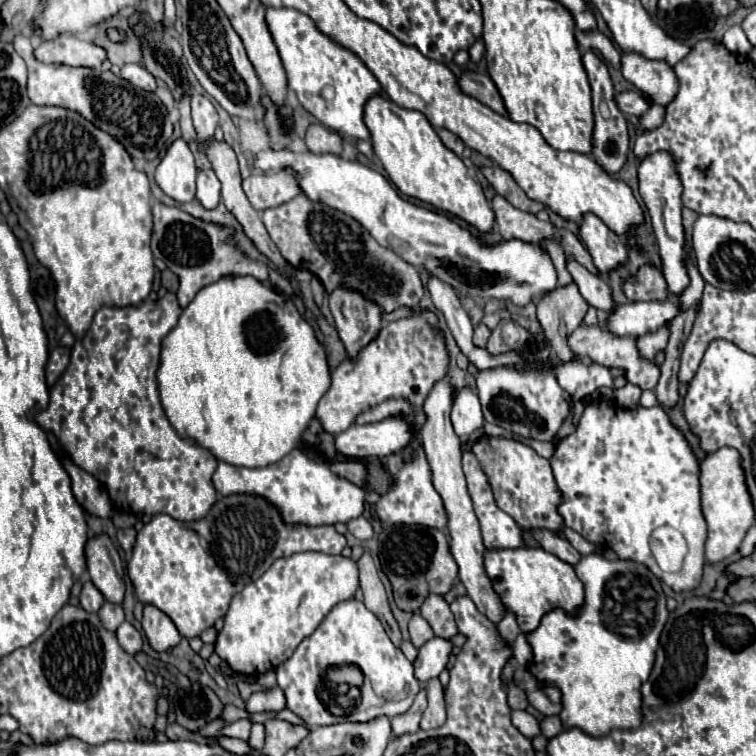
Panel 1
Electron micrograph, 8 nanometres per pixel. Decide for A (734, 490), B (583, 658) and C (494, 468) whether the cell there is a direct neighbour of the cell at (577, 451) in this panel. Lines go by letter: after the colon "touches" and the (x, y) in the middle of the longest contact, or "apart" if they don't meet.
A: touches (702, 512)
B: touches (644, 566)
C: touches (559, 491)

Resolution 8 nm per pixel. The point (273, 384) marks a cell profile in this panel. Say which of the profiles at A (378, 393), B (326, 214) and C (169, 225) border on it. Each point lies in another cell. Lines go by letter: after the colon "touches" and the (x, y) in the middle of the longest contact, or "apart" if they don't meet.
A: touches (320, 399)
B: apart
C: touches (203, 287)

